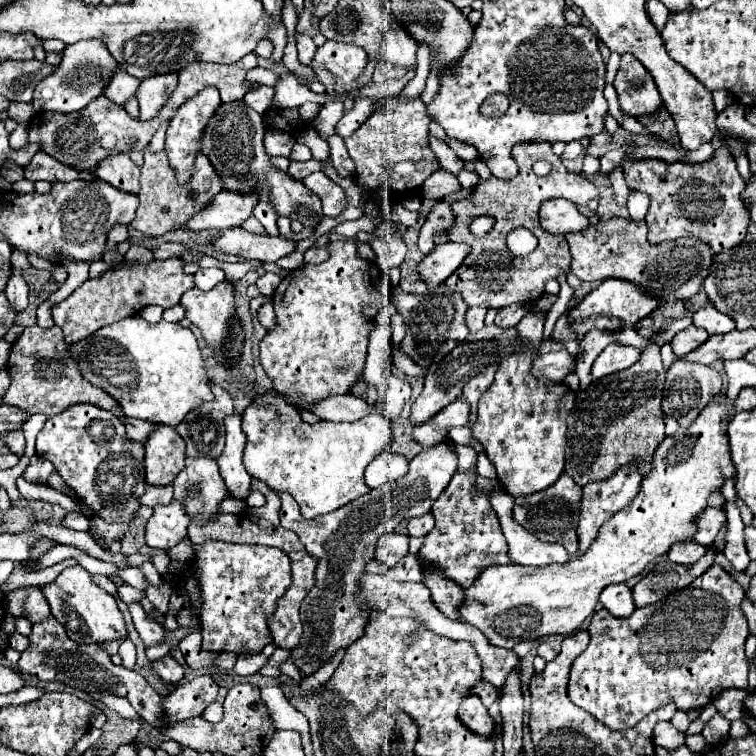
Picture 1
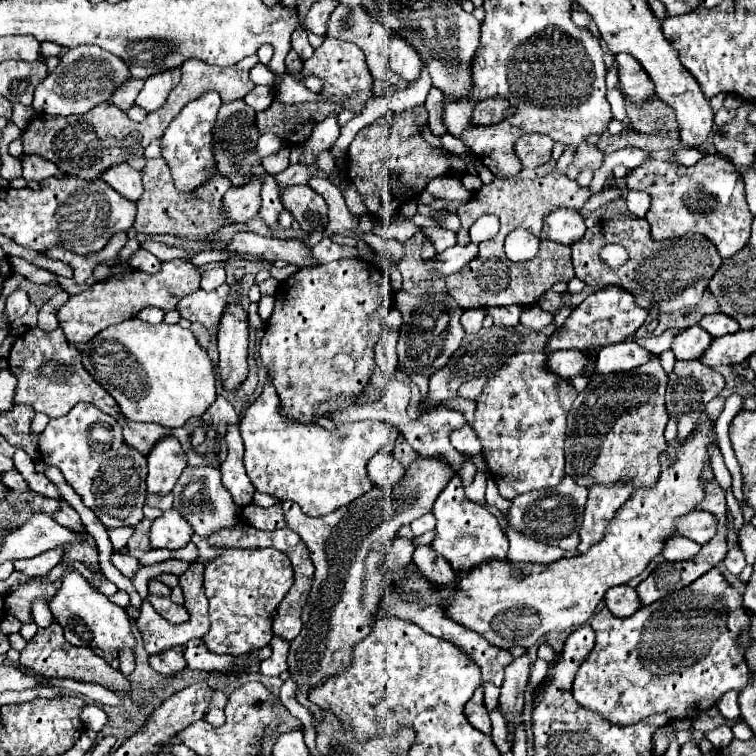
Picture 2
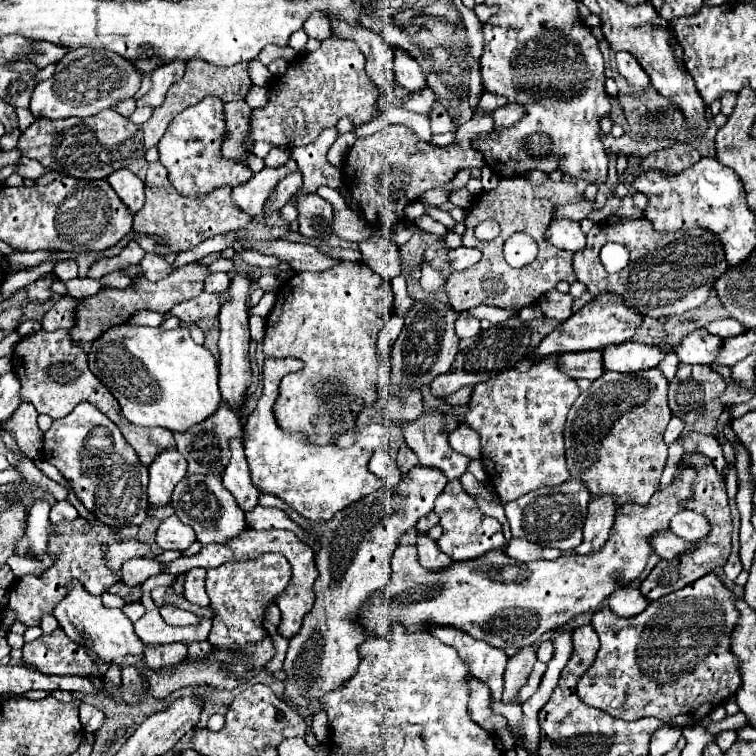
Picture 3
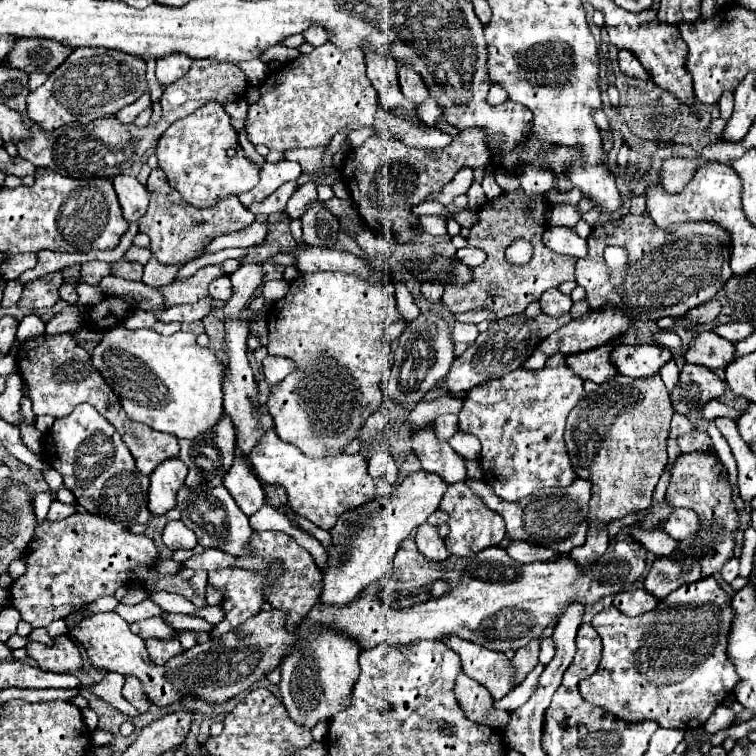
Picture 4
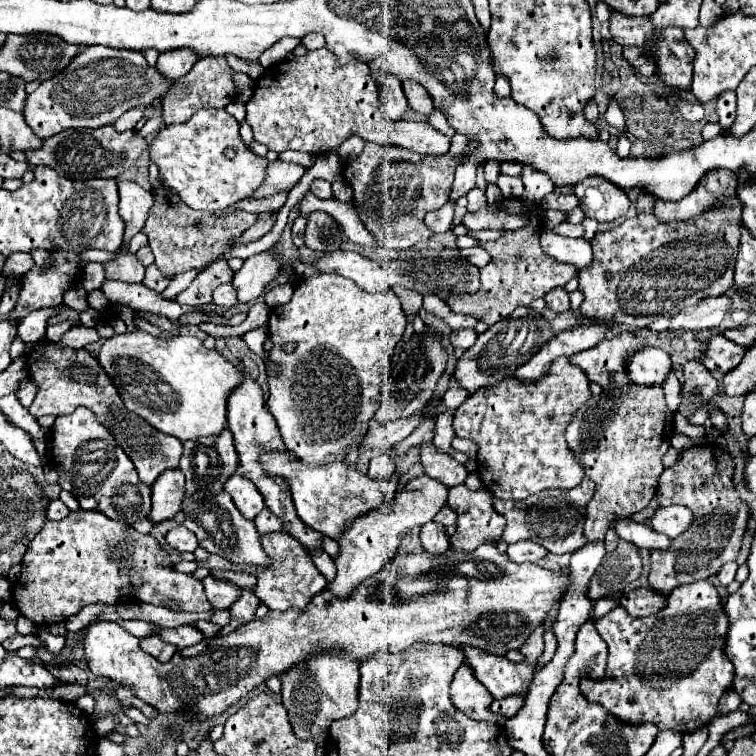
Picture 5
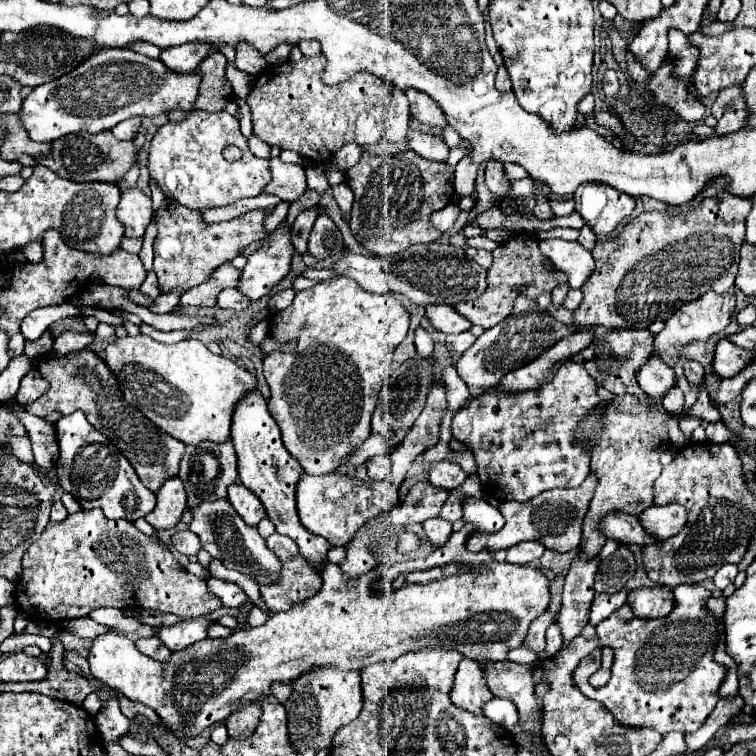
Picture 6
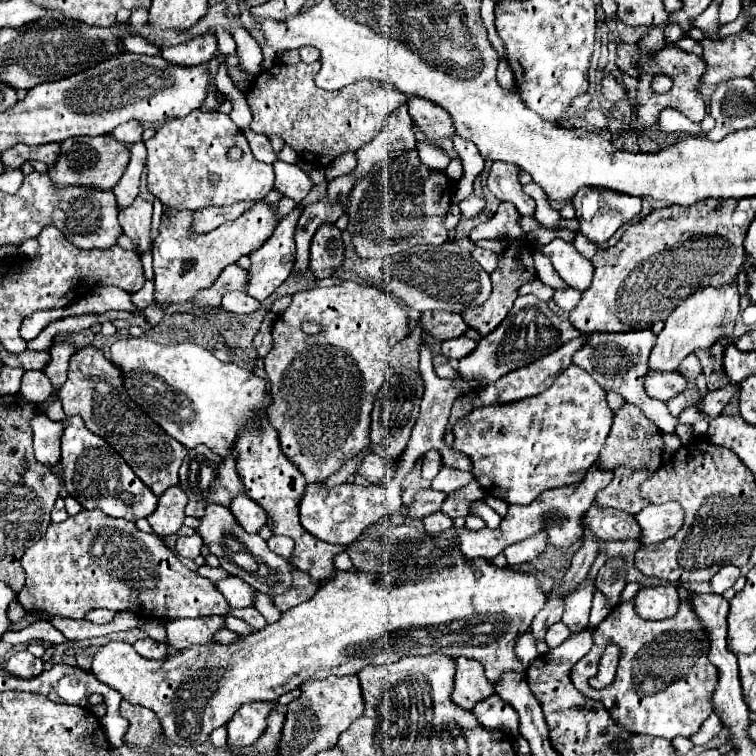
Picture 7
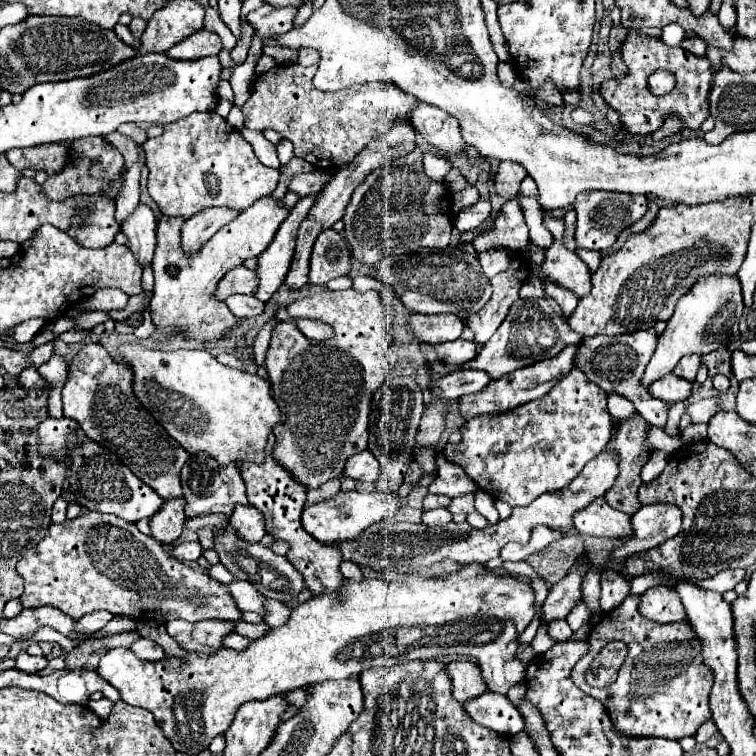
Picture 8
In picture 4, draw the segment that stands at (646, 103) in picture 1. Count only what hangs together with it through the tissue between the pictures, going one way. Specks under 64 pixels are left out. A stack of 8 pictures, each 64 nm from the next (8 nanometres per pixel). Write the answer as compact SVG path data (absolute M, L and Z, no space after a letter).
M618 52L618 66L622 70L622 74L630 76L630 78L638 78L638 80L648 80L648 72L642 68L642 64L636 60L636 56L632 52Z

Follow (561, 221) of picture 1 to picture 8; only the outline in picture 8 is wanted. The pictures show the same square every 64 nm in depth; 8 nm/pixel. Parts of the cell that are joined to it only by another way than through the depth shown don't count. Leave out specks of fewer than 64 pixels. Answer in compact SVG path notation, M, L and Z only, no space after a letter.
M560 238L554 240L554 244L546 250L542 272L550 274L560 286L576 292L580 298L590 292L592 272L588 264L584 264L576 252L568 250Z

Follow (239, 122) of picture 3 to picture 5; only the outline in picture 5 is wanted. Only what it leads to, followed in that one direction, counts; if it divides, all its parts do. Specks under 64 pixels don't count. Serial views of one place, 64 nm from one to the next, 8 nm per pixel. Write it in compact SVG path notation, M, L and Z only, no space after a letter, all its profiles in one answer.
M234 100L232 104L226 106L226 110L236 118L236 122L244 122L244 118L246 118L246 104L244 102Z

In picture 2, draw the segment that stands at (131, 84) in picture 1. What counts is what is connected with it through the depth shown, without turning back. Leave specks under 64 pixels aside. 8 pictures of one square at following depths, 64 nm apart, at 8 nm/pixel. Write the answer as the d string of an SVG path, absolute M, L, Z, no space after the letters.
M128 78L124 84L120 84L120 86L114 90L114 94L112 94L110 102L112 102L112 104L116 104L120 110L124 110L124 112L126 112L126 110L134 104L134 100L136 100L136 96L138 96L138 92L140 92L142 84L144 84L144 80Z

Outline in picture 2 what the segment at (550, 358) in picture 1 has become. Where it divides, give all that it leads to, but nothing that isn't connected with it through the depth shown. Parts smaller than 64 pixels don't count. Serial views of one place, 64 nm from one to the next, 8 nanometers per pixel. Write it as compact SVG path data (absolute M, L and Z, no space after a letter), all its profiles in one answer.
M558 350L552 354L546 354L546 370L556 374L562 380L582 374L586 362L588 362L588 358L580 350Z

